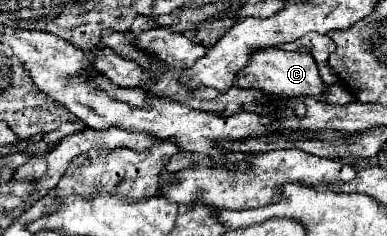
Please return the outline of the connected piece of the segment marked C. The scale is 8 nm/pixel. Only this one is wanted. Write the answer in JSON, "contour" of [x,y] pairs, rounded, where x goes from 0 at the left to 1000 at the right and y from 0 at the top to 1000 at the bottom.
{"contour":[[[721,203],[705,212],[664,212],[654,237],[643,237],[643,263],[628,297],[612,305],[607,364],[623,373],[669,373],[685,398],[700,407],[829,407],[840,390],[840,356],[824,331],[819,263],[804,229],[773,229],[773,220],[731,220]]]}

